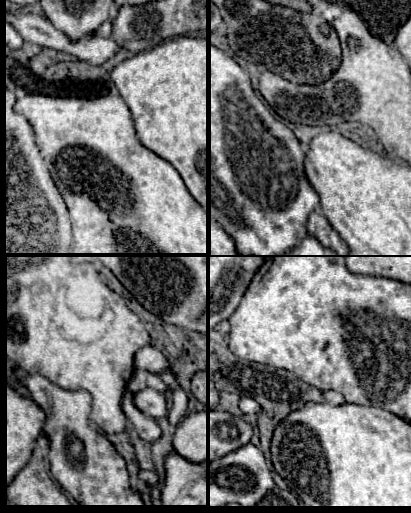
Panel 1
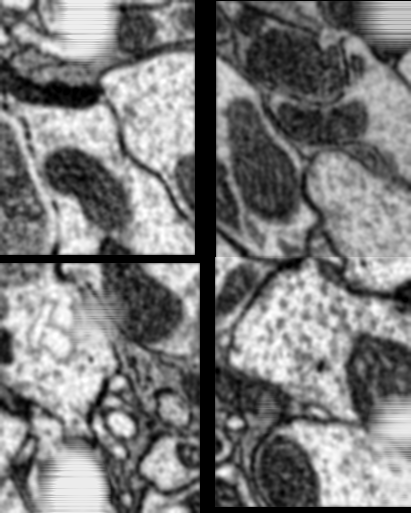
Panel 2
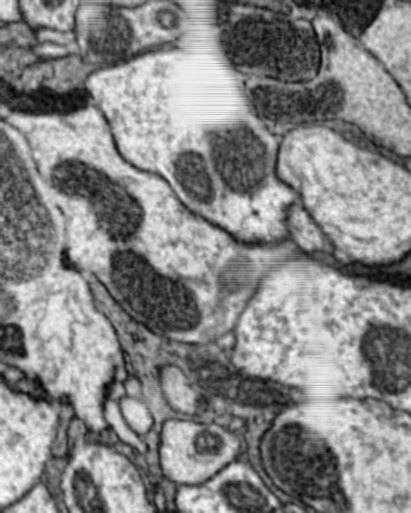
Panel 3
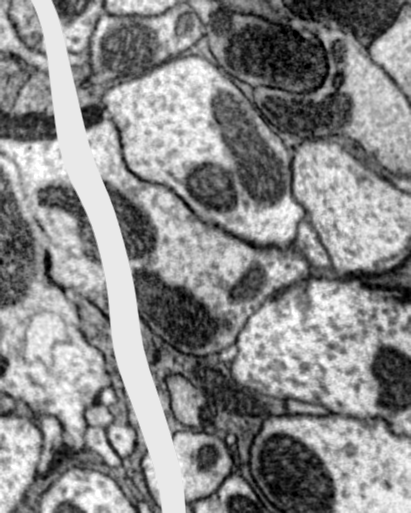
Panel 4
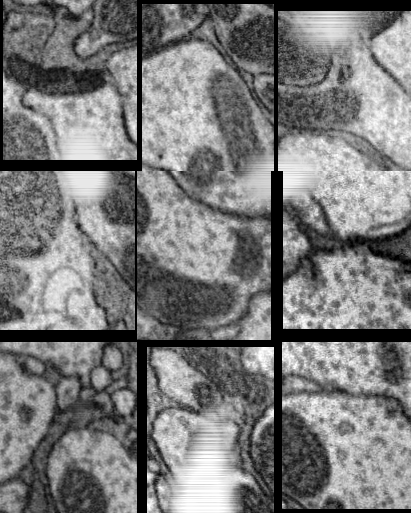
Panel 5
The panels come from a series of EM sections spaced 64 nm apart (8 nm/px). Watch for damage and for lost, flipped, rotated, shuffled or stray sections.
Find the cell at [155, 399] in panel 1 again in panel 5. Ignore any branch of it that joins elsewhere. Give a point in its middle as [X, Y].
[124, 401]

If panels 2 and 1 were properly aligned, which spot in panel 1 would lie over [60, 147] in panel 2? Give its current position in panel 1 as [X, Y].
[73, 142]

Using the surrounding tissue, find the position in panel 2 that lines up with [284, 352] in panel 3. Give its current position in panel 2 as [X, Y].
[278, 356]

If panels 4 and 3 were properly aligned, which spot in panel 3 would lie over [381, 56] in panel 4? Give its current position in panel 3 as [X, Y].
[367, 43]

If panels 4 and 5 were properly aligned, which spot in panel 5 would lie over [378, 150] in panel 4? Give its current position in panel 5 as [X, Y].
[388, 146]

